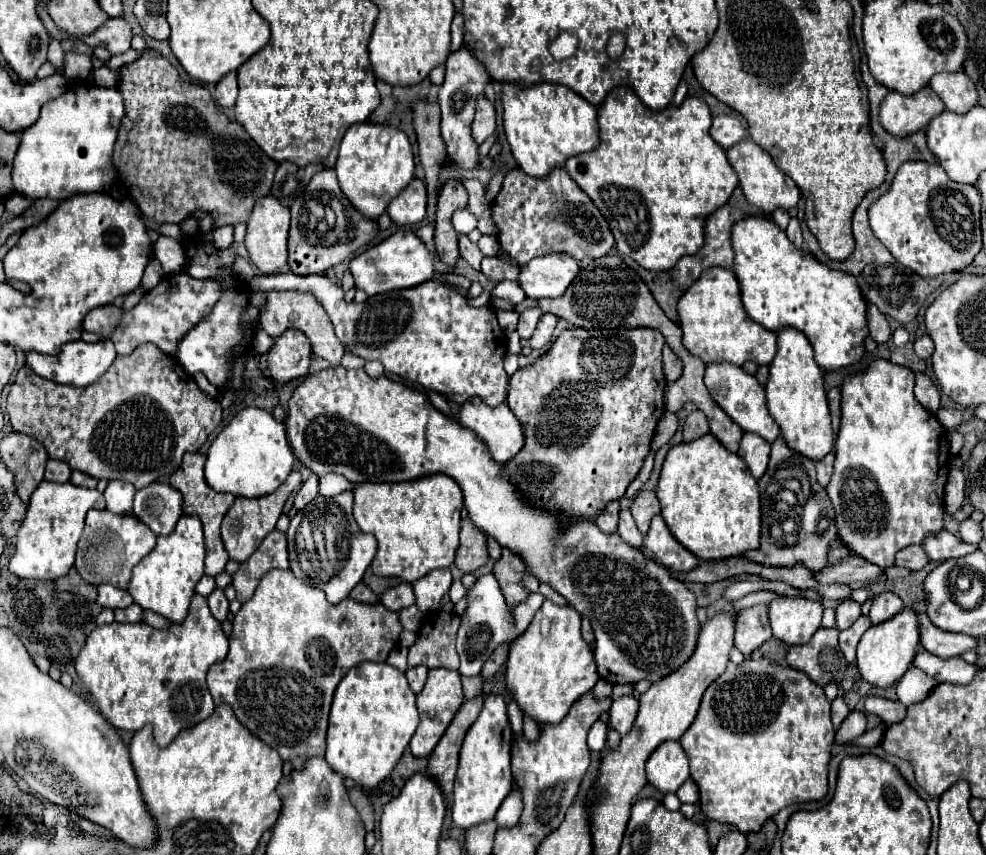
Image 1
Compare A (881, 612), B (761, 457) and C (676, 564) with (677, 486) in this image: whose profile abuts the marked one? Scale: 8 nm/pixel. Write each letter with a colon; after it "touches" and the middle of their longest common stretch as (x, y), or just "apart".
A: apart
B: touches (747, 467)
C: touches (677, 539)

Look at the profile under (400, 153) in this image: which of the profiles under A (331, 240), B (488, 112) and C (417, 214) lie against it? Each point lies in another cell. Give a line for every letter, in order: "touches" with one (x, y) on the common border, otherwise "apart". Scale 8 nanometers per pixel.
A: touches (349, 199)
B: apart
C: touches (399, 193)

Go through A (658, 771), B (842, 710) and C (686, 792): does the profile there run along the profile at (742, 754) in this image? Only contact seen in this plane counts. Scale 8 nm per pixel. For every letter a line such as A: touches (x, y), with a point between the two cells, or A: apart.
A: touches (687, 755)
B: touches (830, 717)
C: touches (697, 788)

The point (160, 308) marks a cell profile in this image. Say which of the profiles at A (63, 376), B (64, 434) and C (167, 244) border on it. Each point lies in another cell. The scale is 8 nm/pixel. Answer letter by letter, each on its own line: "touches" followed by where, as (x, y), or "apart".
A: touches (113, 345)
B: touches (146, 343)
C: touches (175, 272)

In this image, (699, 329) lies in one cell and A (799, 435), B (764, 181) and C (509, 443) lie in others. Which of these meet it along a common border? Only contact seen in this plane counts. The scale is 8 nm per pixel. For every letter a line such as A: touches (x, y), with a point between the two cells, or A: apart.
A: touches (776, 350)
B: apart
C: apart

